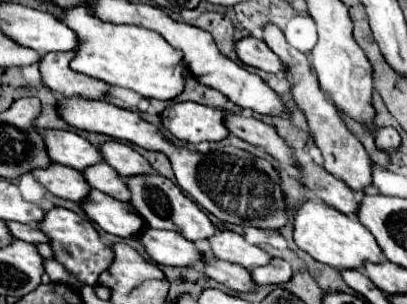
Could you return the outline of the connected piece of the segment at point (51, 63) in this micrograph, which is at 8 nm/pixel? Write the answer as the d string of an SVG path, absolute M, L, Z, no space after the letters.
M50 52L40 60L40 72L44 84L64 98L82 96L88 100L102 100L108 94L108 84L90 76L74 72L68 64L74 52Z

